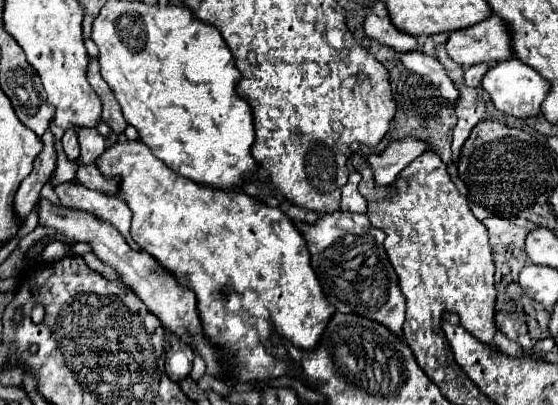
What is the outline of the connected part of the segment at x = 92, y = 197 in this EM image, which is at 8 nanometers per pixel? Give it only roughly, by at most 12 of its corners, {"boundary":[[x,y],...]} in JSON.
{"boundary":[[58,184],[62,206],[88,210],[116,226],[132,248],[132,212],[118,196]]}

